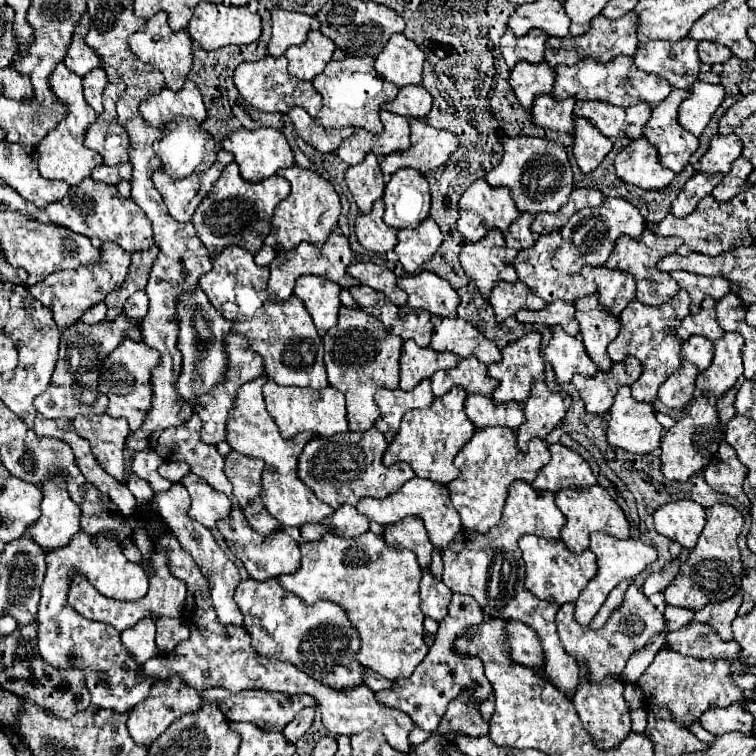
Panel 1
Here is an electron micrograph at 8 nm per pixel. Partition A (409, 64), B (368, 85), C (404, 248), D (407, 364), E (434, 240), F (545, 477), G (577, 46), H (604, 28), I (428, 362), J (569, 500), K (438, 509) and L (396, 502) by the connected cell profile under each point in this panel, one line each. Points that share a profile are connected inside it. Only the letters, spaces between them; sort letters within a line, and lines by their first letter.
A
B
C E
D I
F
G H
J
K L

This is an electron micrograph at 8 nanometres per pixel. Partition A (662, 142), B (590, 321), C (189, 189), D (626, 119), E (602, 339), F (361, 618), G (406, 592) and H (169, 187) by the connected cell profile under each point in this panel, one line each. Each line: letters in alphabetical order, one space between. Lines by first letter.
A
B E
C H
D
F G

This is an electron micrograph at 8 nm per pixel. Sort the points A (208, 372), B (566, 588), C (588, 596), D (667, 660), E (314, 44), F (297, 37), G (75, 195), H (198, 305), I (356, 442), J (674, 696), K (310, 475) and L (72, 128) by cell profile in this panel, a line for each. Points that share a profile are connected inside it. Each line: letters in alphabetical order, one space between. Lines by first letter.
A H
B
C
D J
E
F
G
I K
L

